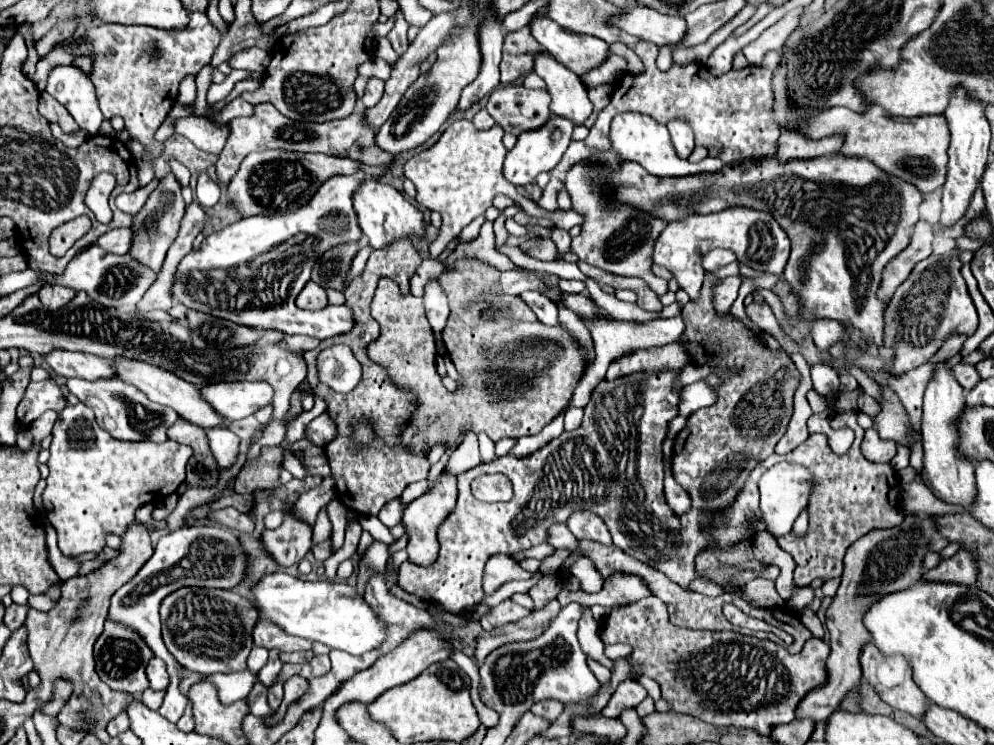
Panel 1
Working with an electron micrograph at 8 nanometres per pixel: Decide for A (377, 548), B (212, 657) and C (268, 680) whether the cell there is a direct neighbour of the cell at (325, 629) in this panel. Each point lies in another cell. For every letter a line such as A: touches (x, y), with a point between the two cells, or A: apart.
A: touches (358, 591)
B: touches (256, 609)
C: apart

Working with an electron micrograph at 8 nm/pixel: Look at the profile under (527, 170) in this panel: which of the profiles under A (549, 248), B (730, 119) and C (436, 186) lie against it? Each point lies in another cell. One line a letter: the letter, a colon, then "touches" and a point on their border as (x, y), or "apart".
A: apart
B: touches (560, 158)
C: touches (502, 169)

